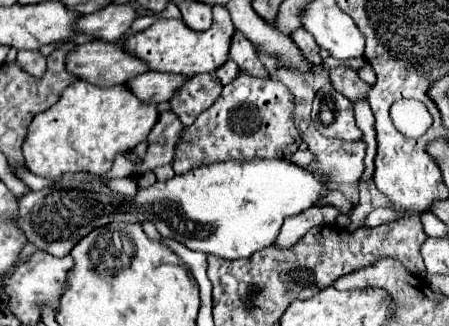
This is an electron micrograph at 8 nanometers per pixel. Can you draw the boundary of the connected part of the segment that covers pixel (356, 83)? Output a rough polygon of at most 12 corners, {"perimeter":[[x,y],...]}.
{"perimeter":[[338,65],[330,69],[330,83],[350,101],[366,97],[370,85],[356,69]]}

